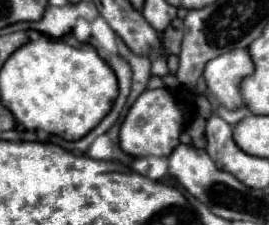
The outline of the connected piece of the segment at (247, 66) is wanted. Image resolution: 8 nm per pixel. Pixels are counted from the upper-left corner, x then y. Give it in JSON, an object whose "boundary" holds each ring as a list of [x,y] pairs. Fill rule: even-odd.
{"boundary":[[[243,48],[229,50],[205,64],[203,78],[215,100],[227,110],[237,110],[243,106],[239,92],[241,78],[253,74],[253,60]]]}

